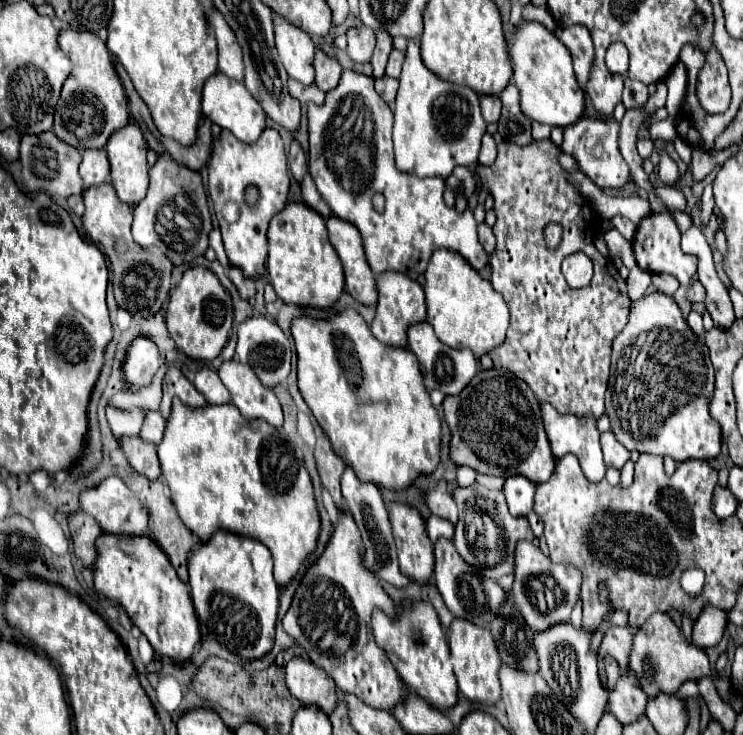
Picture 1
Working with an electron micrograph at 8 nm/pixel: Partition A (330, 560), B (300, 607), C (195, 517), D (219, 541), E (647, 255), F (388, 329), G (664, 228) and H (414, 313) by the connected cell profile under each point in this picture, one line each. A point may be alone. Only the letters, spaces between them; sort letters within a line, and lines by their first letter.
A B
C
D
E G
F H

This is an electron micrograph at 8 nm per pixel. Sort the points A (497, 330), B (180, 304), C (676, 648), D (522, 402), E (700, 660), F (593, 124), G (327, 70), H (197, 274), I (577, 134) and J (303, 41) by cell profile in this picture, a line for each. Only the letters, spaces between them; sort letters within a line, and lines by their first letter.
A
B H
C E
D
F I
G
J

